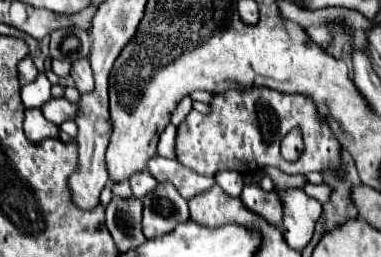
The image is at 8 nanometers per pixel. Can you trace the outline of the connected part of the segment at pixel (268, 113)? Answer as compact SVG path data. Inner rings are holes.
M271 88L251 90L225 90L215 94L209 102L209 114L199 114L192 109L183 124L177 128L175 158L191 170L213 176L221 170L235 170L239 174L253 174L257 168L275 166L287 174L309 174L309 172L331 172L335 178L345 178L341 164L341 144L329 130L329 124L317 114L313 102L299 94L281 94ZM299 128L305 140L305 154L297 162L285 162L279 154L281 140L289 130Z

